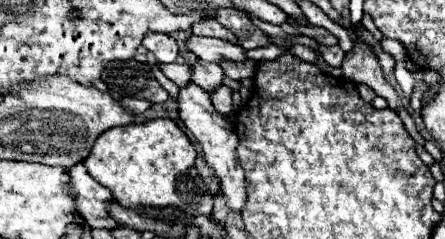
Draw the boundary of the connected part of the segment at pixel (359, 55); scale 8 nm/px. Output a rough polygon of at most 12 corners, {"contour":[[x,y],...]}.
{"contour":[[358,32],[342,74],[370,86],[398,112],[408,134],[424,144],[414,120],[386,82],[374,48]]}

